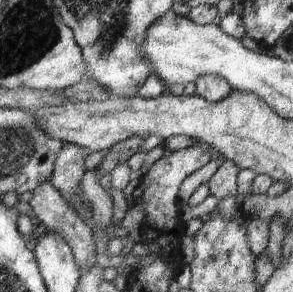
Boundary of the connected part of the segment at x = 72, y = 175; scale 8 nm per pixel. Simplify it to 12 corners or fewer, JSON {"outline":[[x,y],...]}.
{"outline":[[64,142],[49,182],[75,212],[81,189],[88,147]]}

